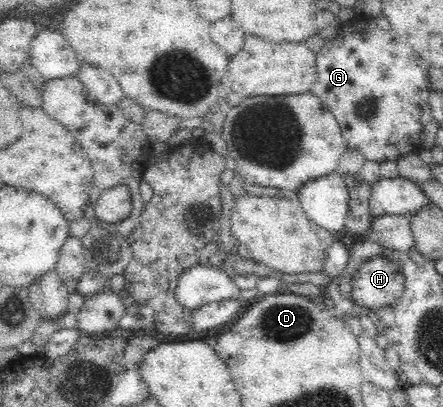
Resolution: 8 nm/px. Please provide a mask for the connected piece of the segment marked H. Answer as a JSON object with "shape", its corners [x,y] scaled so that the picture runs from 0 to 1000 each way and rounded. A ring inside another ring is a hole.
{"shape":[[[853,627],[813,646],[783,700],[808,752],[862,757],[894,747],[907,727],[912,671],[885,636]]]}

